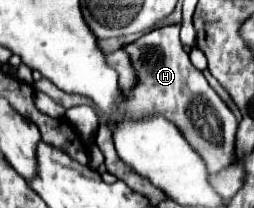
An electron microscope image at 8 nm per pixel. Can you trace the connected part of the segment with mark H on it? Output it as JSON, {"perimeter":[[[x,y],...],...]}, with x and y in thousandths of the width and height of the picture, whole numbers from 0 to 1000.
{"perimeter":[[[709,125],[614,135],[488,231],[520,269],[535,346],[551,346],[551,404],[528,423],[528,462],[504,490],[504,538],[520,538],[520,558],[567,558],[583,538],[661,558],[661,577],[701,596],[701,615],[724,635],[724,663],[787,731],[787,750],[803,750],[819,827],[850,837],[937,769],[937,577],[882,481],[827,423],[803,356],[756,317],[701,163]]]}

